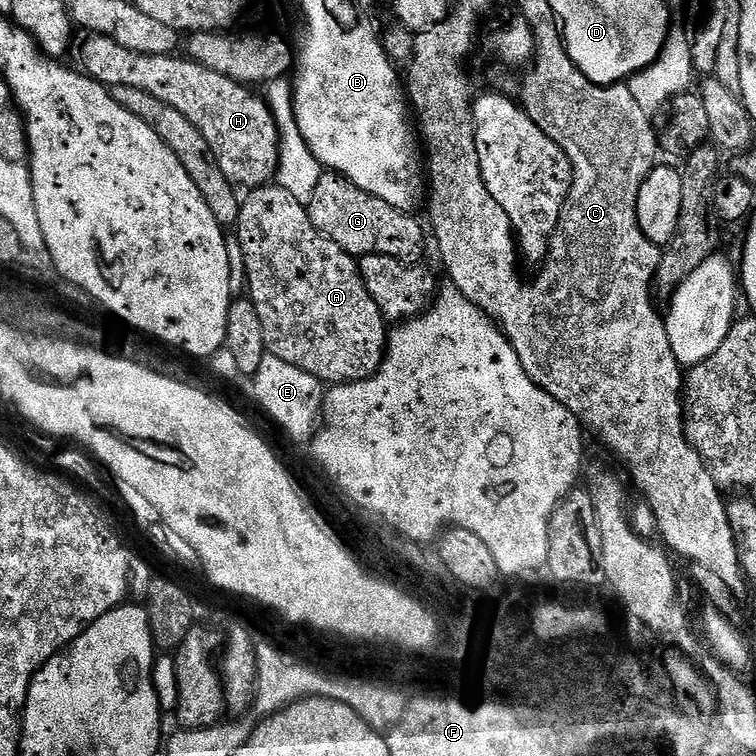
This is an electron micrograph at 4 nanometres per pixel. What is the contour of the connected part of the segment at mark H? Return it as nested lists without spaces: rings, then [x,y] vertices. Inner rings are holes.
[[[88,34],[85,37],[84,49],[80,52],[81,58],[84,59],[84,65],[82,65],[84,75],[103,84],[109,90],[117,88],[119,85],[131,86],[134,89],[146,90],[159,101],[174,106],[180,114],[190,119],[190,122],[193,122],[194,126],[201,131],[203,138],[210,145],[215,161],[222,169],[222,174],[233,184],[233,187],[241,189],[244,187],[244,190],[251,190],[265,187],[275,179],[280,160],[281,135],[278,133],[275,114],[263,97],[256,98],[249,87],[238,84],[232,79],[226,78],[225,75],[207,70],[201,64],[187,58],[136,53],[120,46],[110,36]]]

